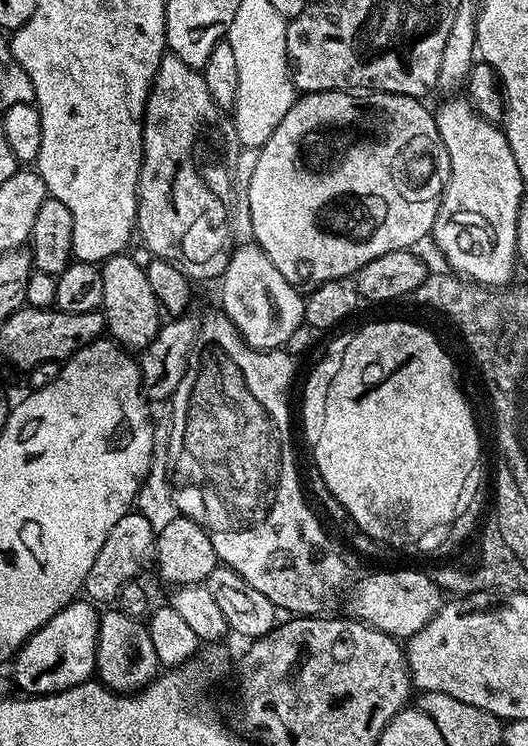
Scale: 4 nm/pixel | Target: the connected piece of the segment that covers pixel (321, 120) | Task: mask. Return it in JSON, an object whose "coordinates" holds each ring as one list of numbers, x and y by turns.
{"coordinates":[[352,90,339,92,310,92,301,95,290,106,290,114,278,122,278,130,270,134,270,142,266,142,255,153,256,165,252,168,252,177,248,180,248,220,252,223,252,236,260,249,278,266,282,278,297,286,319,286,327,280,342,280,355,277,356,271,374,258,382,258,382,254,390,254,394,250,408,250,420,239,427,237,432,230,432,223,438,214,440,195,448,185,450,174,450,154,446,154,446,146,442,146,442,138,438,134,436,117,433,109,424,105,423,99,389,92,365,91,357,94]]}

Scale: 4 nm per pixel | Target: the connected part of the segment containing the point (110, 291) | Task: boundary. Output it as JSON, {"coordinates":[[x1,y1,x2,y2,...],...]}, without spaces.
{"coordinates":[[121,254,103,261,99,270,102,274,102,311,107,335,128,350,147,348,152,339,160,333,162,309,154,290,150,290,150,278,146,278,142,264,131,260,128,254]]}

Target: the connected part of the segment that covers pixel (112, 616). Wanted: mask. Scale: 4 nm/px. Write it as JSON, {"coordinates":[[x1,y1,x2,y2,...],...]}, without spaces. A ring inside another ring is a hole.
{"coordinates":[[119,610,100,612,100,633,96,647,95,675,99,683,121,694,135,694,161,675,162,666,150,642,147,623]]}

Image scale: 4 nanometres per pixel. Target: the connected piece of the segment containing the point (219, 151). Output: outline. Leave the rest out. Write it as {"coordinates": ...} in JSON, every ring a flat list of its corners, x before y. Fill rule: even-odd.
{"coordinates":[[165,54,156,71,156,77,152,83,152,89,148,92,148,101,144,107,144,157,136,195,136,232,139,239,140,236,144,239,145,246,152,251,151,255,155,259,165,260,167,264,180,268,193,282,219,281,232,257,234,241,232,241,232,228,228,225,228,203,232,200,232,183,236,180,236,167,240,164,240,155,242,155,242,149,231,115,225,109,220,108,218,102,214,102,214,98,210,96,210,90,206,90,203,71,186,66,186,62,182,62,182,58]]}

